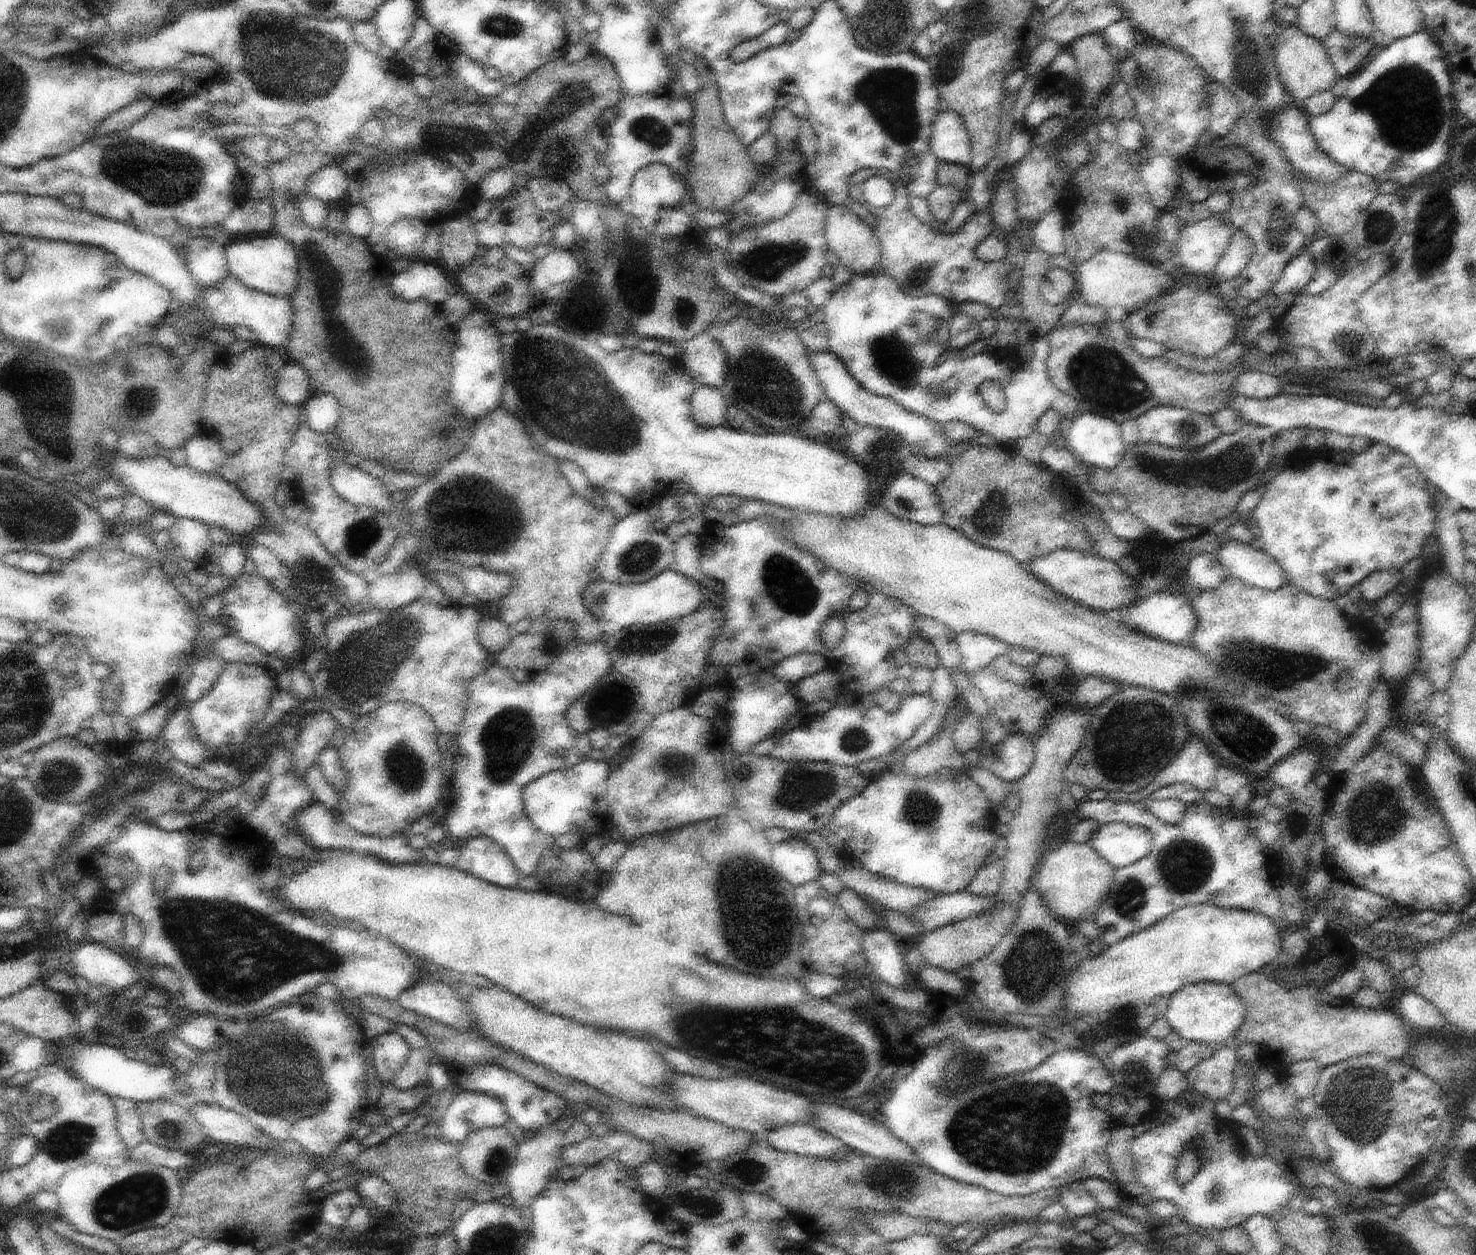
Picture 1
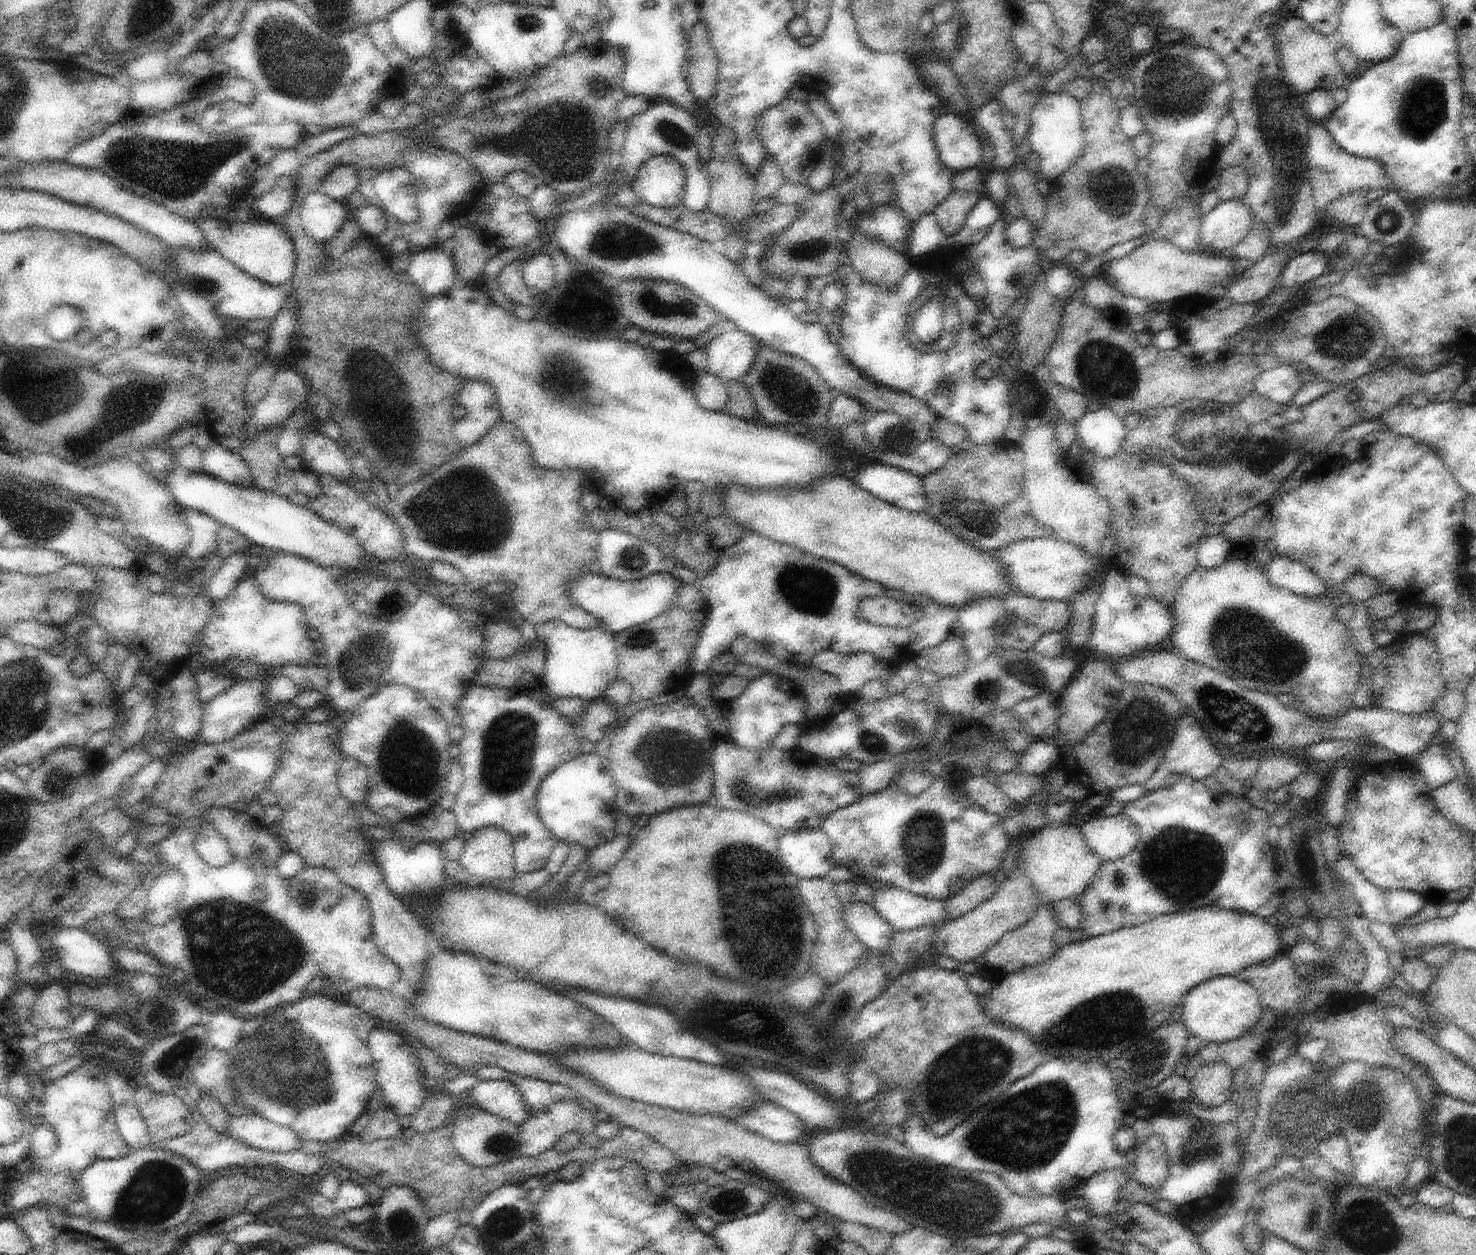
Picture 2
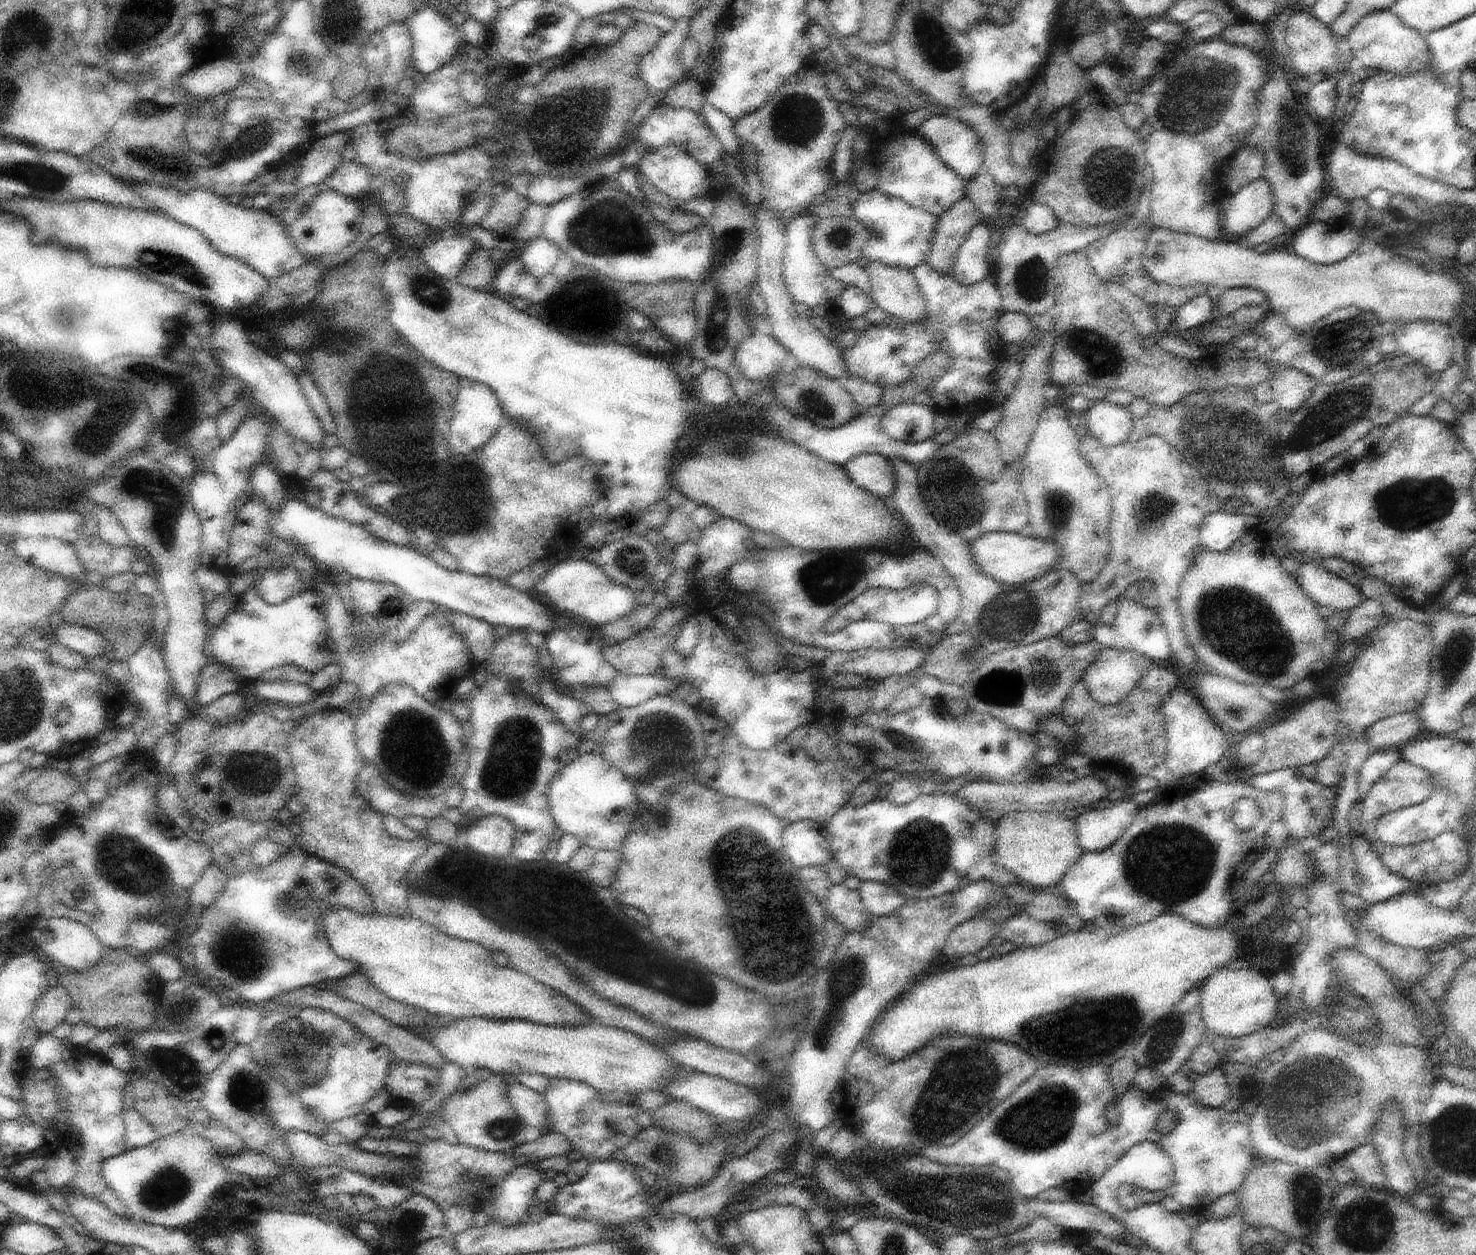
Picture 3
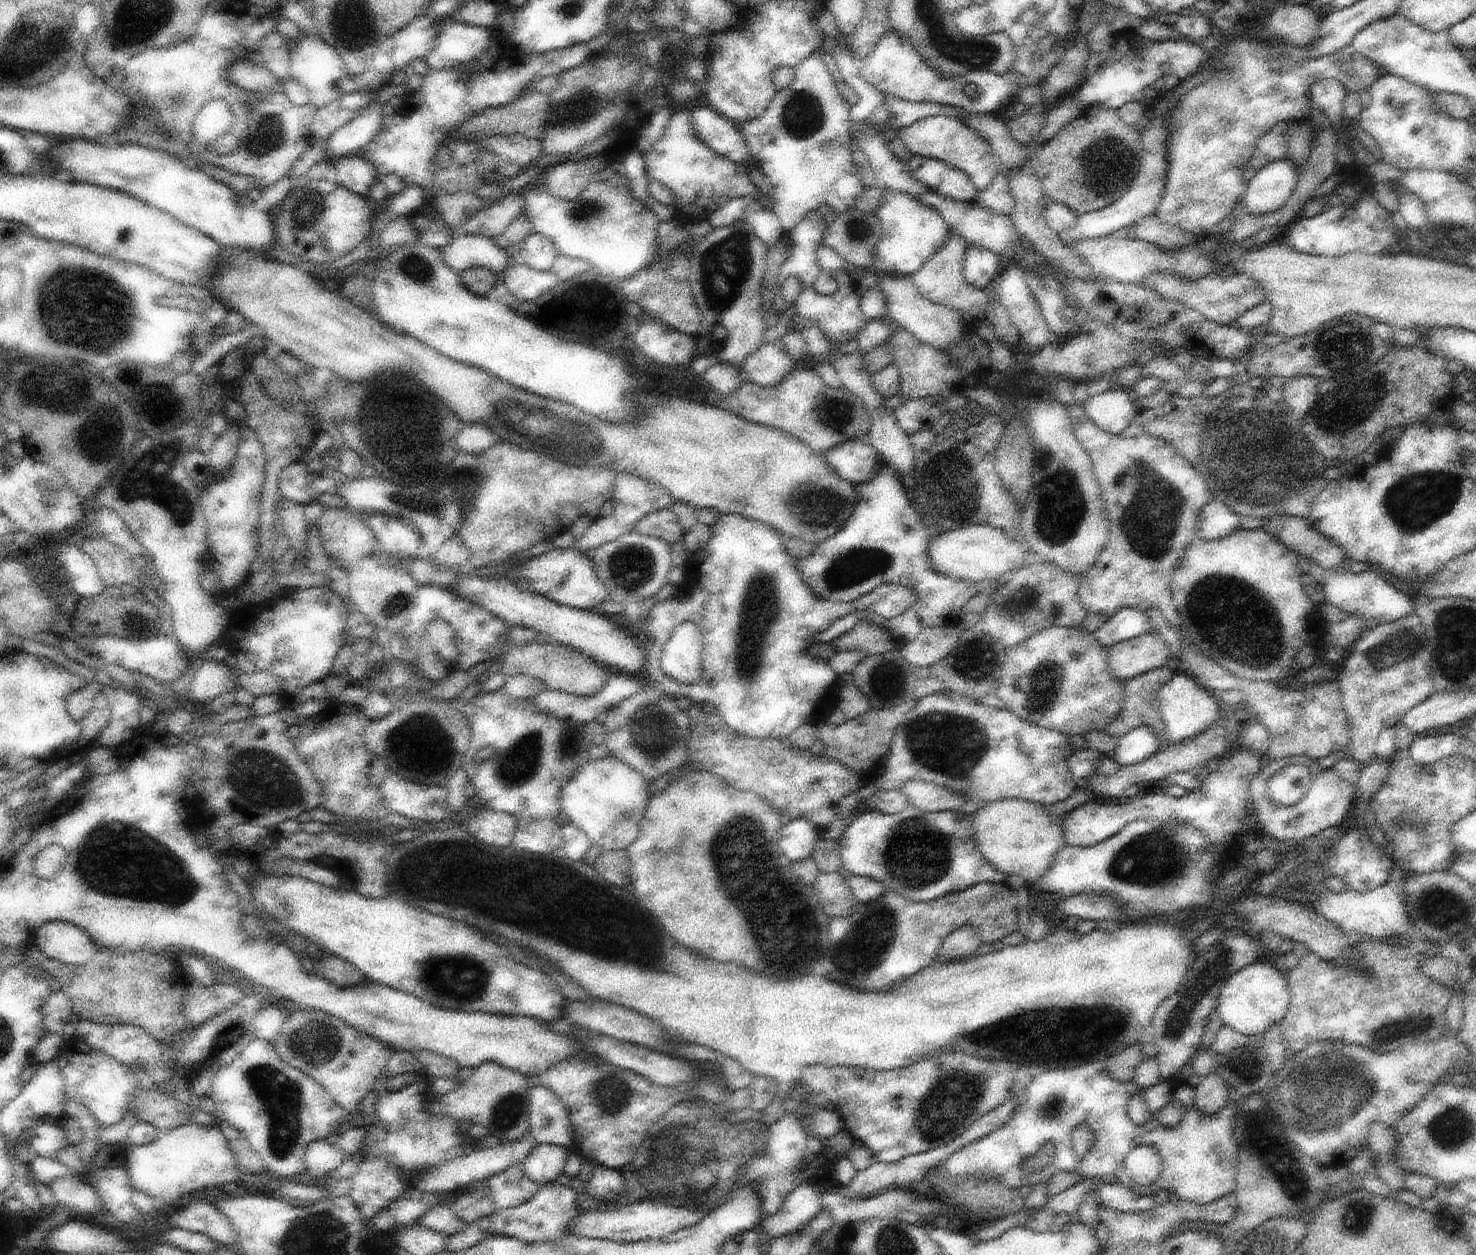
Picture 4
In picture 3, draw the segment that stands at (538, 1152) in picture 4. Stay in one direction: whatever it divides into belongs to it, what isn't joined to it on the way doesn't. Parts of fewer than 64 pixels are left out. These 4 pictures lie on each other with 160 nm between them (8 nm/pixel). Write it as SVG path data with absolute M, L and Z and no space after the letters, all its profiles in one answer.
M528 1164L518 1165L501 1182L492 1222L496 1220L504 1226L528 1222L530 1201L543 1182L547 1182L543 1168Z

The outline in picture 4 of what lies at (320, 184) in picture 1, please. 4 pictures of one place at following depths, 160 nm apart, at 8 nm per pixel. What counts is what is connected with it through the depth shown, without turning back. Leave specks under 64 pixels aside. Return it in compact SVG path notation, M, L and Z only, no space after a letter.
M358 153L339 158L335 164L334 176L340 184L363 197L368 196L371 186L378 180L375 166Z

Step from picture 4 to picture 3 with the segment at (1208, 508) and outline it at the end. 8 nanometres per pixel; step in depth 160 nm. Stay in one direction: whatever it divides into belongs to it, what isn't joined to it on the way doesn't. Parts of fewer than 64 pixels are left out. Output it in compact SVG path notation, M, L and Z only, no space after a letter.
M1220 508L1209 514L1201 524L1202 546L1208 550L1224 552L1259 522L1257 516L1227 513Z

